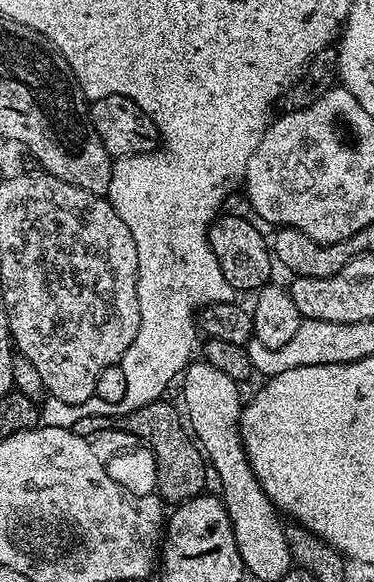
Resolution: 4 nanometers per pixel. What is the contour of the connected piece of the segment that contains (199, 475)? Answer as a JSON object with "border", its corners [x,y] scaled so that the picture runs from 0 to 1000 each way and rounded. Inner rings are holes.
{"border":[[[428,686],[396,692],[393,698],[380,698],[372,704],[321,716],[281,715],[270,708],[230,711],[193,729],[193,739],[209,749],[241,753],[249,751],[249,742],[289,739],[302,729],[316,737],[374,753],[372,758],[393,763],[398,771],[412,777],[414,792],[422,797],[417,845],[436,861],[508,859],[516,852],[543,851],[553,844],[556,792],[497,734],[484,706],[479,703],[473,706],[449,692],[449,687]]]}

